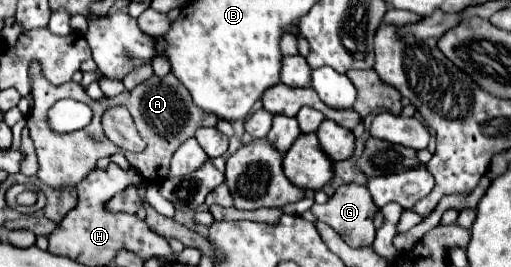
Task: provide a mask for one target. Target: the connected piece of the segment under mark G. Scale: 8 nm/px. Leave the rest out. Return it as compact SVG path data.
M347 183L347 185L337 187L335 195L329 197L327 203L323 203L323 205L317 205L317 203L315 203L315 205L311 207L311 213L313 213L319 221L331 225L331 227L343 237L343 241L345 241L349 247L363 247L363 245L371 245L371 243L375 241L373 217L375 217L377 211L379 211L379 209L377 209L377 205L373 203L367 187L357 185L357 183Z

